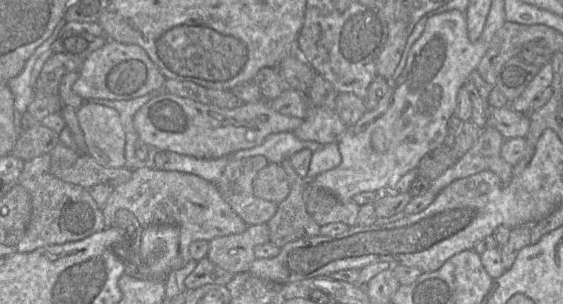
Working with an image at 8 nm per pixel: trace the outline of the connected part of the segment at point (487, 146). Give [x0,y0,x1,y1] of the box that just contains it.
[429,127,513,194]

